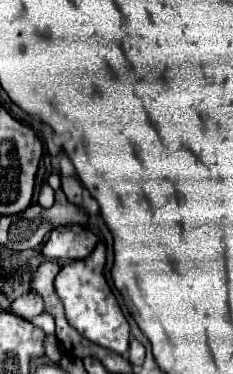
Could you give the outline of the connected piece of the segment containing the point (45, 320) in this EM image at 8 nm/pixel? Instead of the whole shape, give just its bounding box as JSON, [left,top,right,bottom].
[28,314,54,334]

